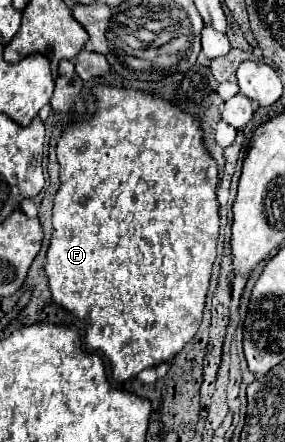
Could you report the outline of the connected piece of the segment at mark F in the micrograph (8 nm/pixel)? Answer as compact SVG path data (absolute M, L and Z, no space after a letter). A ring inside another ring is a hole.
M100 84L92 88L92 94L96 98L96 112L92 118L80 120L70 124L60 140L58 140L58 162L60 162L60 188L54 196L54 208L52 208L52 240L46 254L46 274L50 280L52 298L62 308L74 312L78 320L84 322L86 334L84 344L88 350L100 350L108 360L112 362L114 380L124 382L134 378L138 372L142 372L148 366L158 366L160 362L168 362L174 358L188 340L196 334L200 322L202 322L202 310L206 302L206 292L210 286L212 276L212 264L216 260L216 242L218 242L218 200L216 200L216 184L218 184L218 166L214 158L208 154L202 142L202 128L200 122L186 112L182 112L178 106L172 106L158 94L146 94L132 88L122 86L110 86Z

